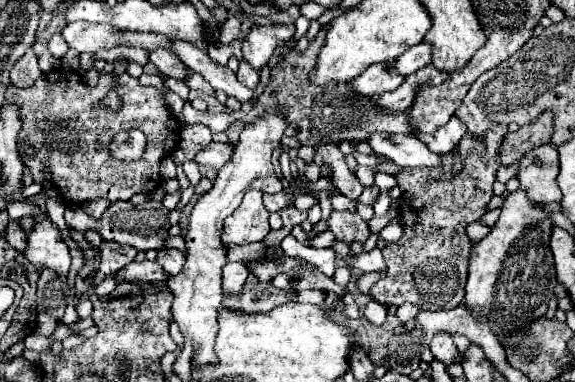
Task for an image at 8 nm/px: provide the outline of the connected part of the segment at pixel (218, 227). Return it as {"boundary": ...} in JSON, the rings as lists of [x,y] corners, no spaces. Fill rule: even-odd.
{"boundary":[[[266,110],[266,116],[256,120],[254,124],[246,124],[246,128],[240,134],[240,142],[234,148],[234,154],[226,166],[218,170],[218,176],[214,180],[214,186],[194,204],[190,214],[190,226],[186,234],[186,266],[182,274],[168,278],[168,288],[174,294],[172,304],[172,316],[178,322],[184,336],[192,338],[194,348],[198,352],[194,354],[194,360],[198,364],[214,364],[218,358],[214,356],[214,338],[218,334],[218,308],[222,308],[222,266],[226,264],[226,250],[222,248],[220,234],[222,234],[222,222],[226,216],[230,216],[242,202],[244,194],[248,190],[260,190],[260,192],[282,192],[280,176],[274,170],[272,154],[280,148],[280,138],[284,134],[286,122],[276,114]]]}

